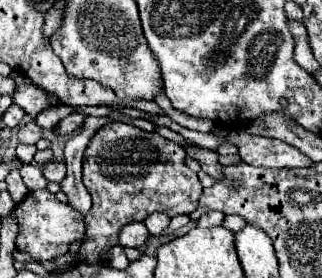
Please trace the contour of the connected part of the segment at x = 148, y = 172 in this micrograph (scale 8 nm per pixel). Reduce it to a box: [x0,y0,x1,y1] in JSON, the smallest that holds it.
[79,122,203,262]

